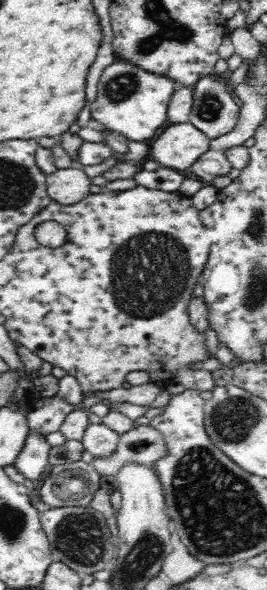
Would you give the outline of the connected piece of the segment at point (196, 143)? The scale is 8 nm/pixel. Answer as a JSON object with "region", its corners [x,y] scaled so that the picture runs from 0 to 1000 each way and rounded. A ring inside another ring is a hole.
{"region":[[[712,207],[640,210],[554,247],[581,273],[610,283],[682,290],[779,259],[787,234]]]}

